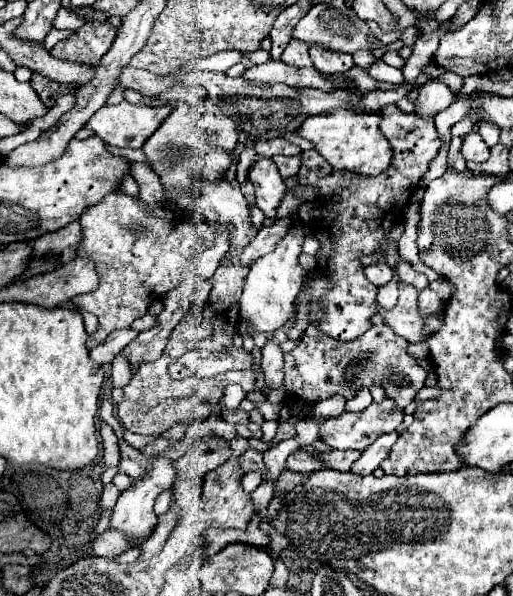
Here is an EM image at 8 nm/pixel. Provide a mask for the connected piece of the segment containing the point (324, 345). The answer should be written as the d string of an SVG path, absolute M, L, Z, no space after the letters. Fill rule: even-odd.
M383 324L371 326L353 342L333 340L315 326L309 326L297 348L285 354L283 392L293 404L315 404L319 400L333 398L335 394L351 400L359 394L359 390L379 384L383 386L387 398L391 398L399 408L405 408L409 402L413 402L427 378L427 372L407 352L407 346L407 340L395 336L393 330Z

